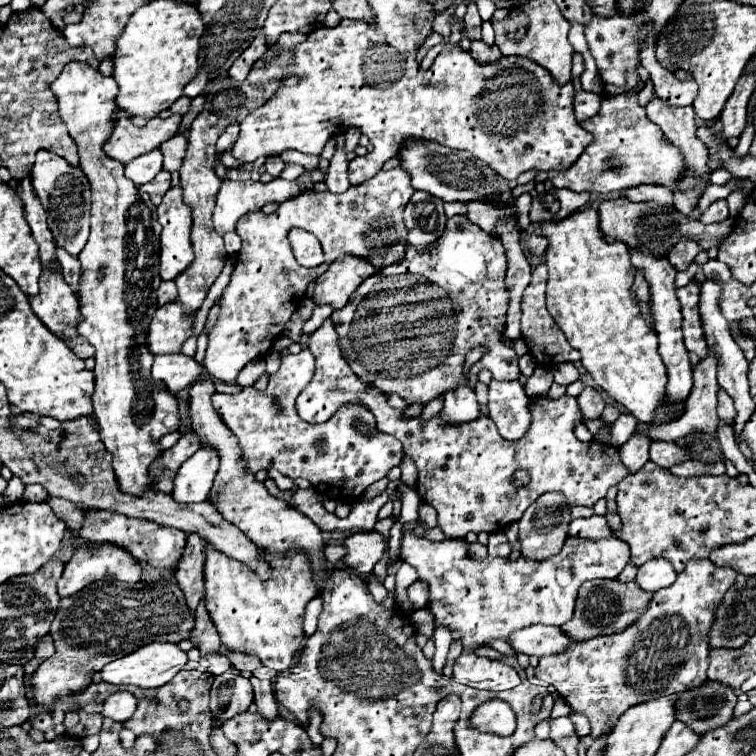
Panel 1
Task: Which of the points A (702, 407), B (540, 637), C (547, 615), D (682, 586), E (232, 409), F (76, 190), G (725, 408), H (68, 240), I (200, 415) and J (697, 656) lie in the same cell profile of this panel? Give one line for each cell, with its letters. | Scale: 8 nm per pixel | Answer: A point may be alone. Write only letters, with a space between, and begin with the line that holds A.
A
B
C
D J
E
F H
G
I

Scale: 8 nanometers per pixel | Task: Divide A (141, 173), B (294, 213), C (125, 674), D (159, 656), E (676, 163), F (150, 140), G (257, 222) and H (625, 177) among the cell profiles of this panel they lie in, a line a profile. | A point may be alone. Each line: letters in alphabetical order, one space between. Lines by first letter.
A
B G
C D
E H
F

